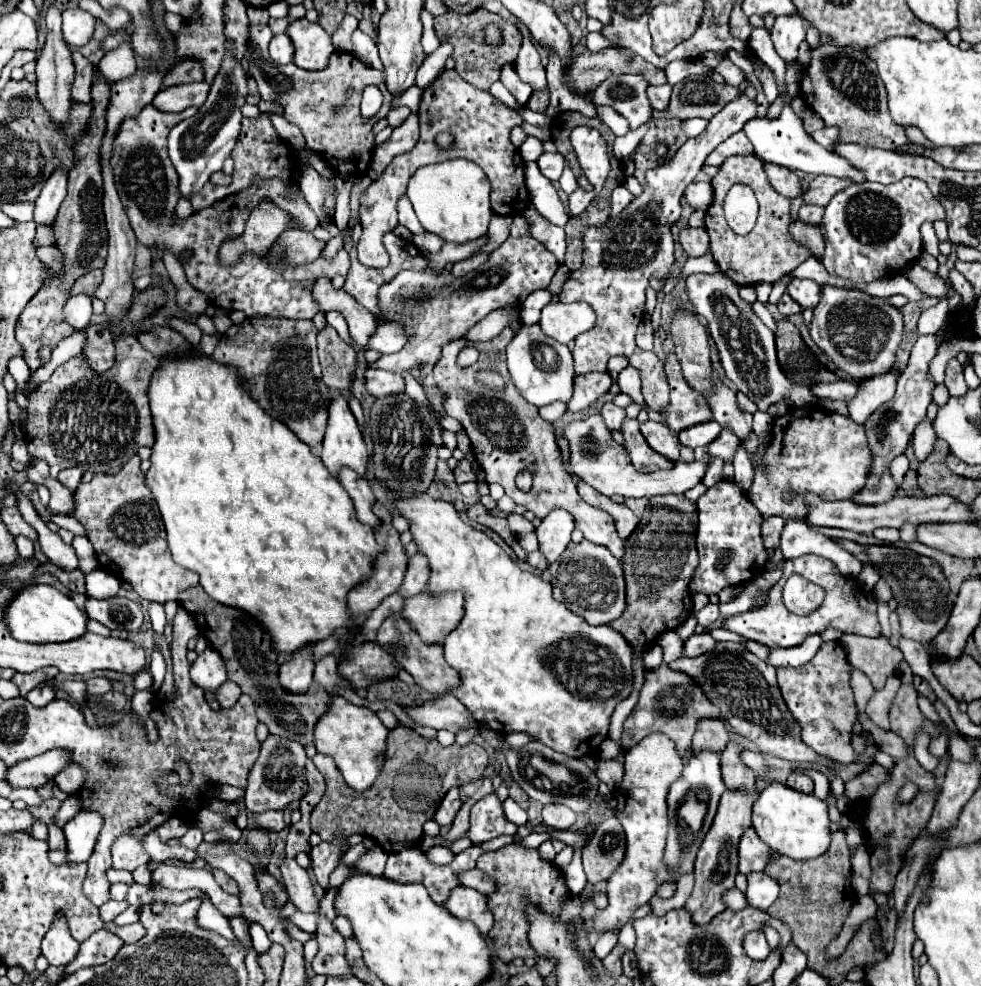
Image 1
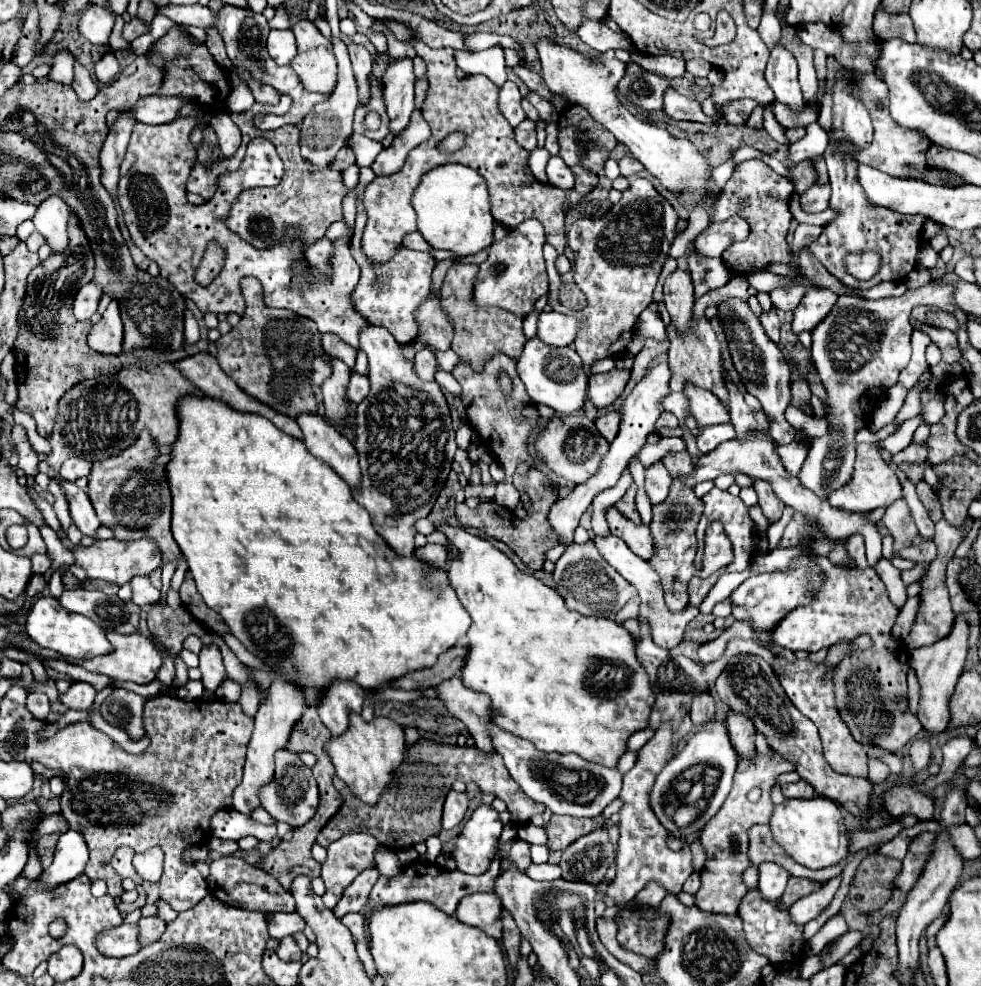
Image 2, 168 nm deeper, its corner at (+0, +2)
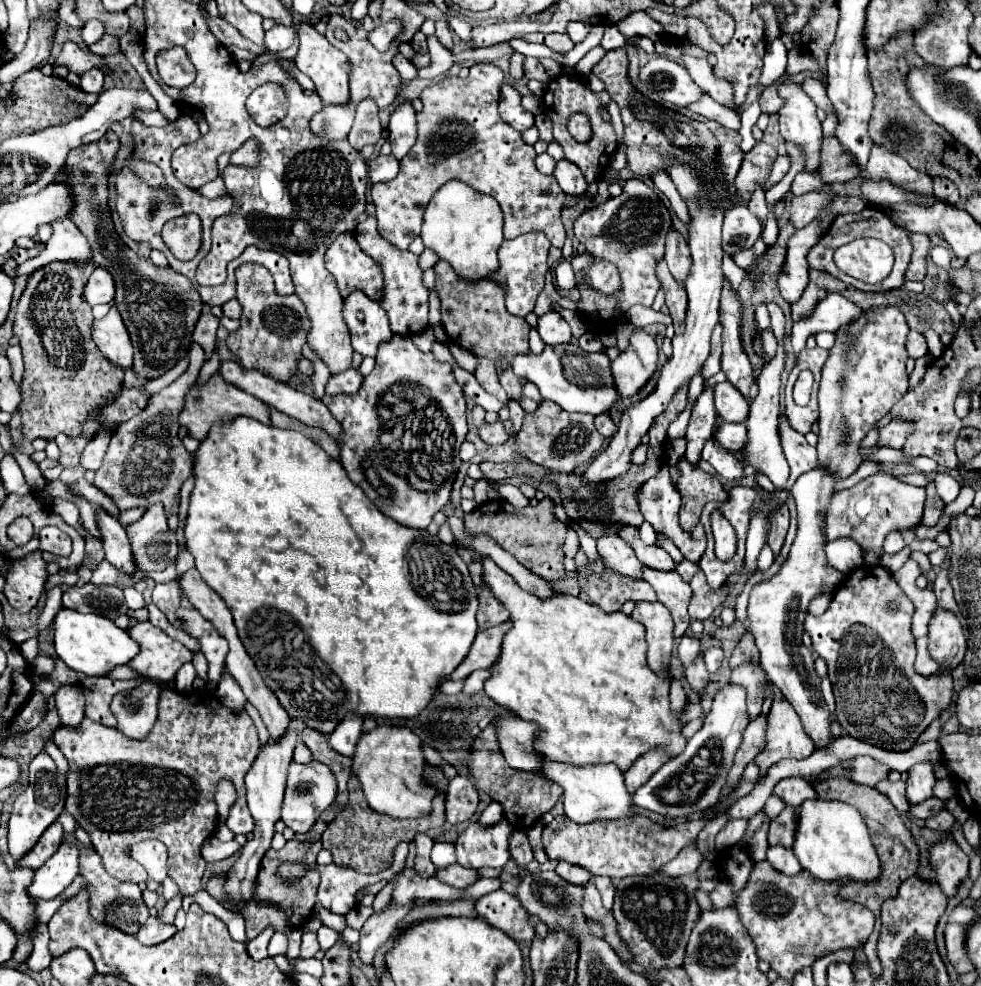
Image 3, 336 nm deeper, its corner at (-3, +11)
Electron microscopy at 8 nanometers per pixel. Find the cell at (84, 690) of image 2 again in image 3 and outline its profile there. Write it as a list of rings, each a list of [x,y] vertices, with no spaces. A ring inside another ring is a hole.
[[[61,685],[55,693],[59,721],[65,727],[77,727],[85,717],[85,697],[75,685]]]

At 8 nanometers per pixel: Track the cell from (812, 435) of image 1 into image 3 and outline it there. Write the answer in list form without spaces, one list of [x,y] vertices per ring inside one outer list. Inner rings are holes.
[[[875,473],[859,481],[855,487],[833,495],[833,501],[829,503],[829,513],[827,513],[827,539],[835,541],[835,539],[849,537],[863,551],[875,553],[877,559],[881,561],[883,539],[891,531],[915,529],[923,517],[923,503],[925,503],[923,487],[901,483],[889,473]]]

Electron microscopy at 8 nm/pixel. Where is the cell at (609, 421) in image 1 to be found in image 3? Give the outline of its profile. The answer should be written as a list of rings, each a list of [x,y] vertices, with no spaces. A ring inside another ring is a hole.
[[[599,415],[595,419],[595,429],[603,435],[603,437],[611,437],[615,433],[615,423],[611,421],[609,415]]]

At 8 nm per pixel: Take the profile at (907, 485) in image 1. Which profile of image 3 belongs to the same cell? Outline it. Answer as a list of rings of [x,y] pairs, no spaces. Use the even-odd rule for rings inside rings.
[[[929,483],[929,487],[927,487],[927,501],[925,501],[925,513],[923,513],[923,525],[933,527],[939,521],[939,517],[943,515],[943,507],[945,507],[945,503],[937,495],[935,485]]]

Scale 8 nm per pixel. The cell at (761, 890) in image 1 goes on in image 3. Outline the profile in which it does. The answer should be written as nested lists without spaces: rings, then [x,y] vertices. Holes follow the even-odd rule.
[[[773,845],[767,851],[767,861],[785,875],[797,875],[801,871],[801,865],[793,853],[793,849],[785,849],[783,845]]]

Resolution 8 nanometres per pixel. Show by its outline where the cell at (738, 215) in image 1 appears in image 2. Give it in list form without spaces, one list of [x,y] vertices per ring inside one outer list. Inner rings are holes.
[[[742,216],[728,218],[720,224],[710,224],[702,230],[696,240],[694,248],[702,256],[722,256],[722,252],[736,240],[744,240],[748,236],[748,222]]]

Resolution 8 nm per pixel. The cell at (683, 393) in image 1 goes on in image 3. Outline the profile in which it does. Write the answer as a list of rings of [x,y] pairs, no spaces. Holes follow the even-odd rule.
[[[729,381],[715,387],[715,407],[717,415],[729,423],[743,423],[749,415],[749,401]]]

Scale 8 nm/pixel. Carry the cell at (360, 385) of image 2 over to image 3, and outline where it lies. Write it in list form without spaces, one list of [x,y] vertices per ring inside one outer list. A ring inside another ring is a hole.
[[[347,369],[339,375],[331,375],[331,379],[327,381],[327,395],[339,395],[339,393],[355,393],[363,383],[363,377],[357,369]]]

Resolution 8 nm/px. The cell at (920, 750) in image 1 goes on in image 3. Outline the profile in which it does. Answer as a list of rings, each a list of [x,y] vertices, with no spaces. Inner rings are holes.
[[[915,623],[915,635],[917,635],[917,659],[915,659],[915,671],[919,673],[919,675],[925,675],[925,677],[929,677],[929,675],[933,675],[935,673],[935,669],[939,667],[931,657],[929,657],[929,651],[927,651],[927,625],[923,625],[921,629],[919,629],[921,625],[919,623]]]

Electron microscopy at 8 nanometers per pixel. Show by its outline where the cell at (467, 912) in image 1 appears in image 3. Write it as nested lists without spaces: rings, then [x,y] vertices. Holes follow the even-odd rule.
[[[499,889],[477,899],[475,907],[479,917],[485,917],[489,925],[501,929],[511,939],[527,943],[533,941],[535,931],[533,925],[529,923],[529,913],[515,895]]]

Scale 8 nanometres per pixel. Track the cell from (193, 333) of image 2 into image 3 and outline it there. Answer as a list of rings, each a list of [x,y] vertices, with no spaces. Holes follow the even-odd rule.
[[[193,343],[189,357],[189,369],[179,379],[175,379],[163,391],[155,393],[145,405],[145,411],[125,421],[125,425],[117,427],[109,443],[109,451],[103,459],[103,465],[95,473],[95,485],[109,497],[113,497],[119,509],[123,511],[131,507],[149,509],[151,505],[161,501],[165,505],[167,515],[171,515],[175,495],[193,471],[193,455],[183,447],[183,441],[179,439],[181,423],[177,421],[177,417],[185,407],[185,397],[203,367],[203,349]]]

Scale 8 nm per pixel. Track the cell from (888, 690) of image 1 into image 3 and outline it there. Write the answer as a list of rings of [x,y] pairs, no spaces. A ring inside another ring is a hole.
[[[863,565],[861,569],[857,569],[857,579],[847,579],[835,593],[833,593],[833,599],[831,599],[831,605],[829,609],[815,617],[811,613],[807,613],[805,617],[805,631],[811,635],[813,639],[813,651],[825,659],[827,663],[827,669],[829,669],[829,681],[831,681],[831,687],[833,687],[833,695],[835,695],[835,707],[837,707],[837,719],[843,727],[843,731],[853,737],[853,739],[859,739],[863,743],[869,743],[869,745],[875,745],[879,749],[887,749],[887,751],[909,751],[915,741],[919,739],[919,735],[933,723],[933,719],[937,719],[941,715],[941,711],[945,711],[949,705],[951,705],[951,699],[953,699],[953,679],[951,679],[951,673],[941,673],[941,675],[931,675],[931,677],[923,677],[919,673],[915,673],[913,669],[913,663],[915,663],[915,637],[911,633],[911,617],[915,613],[915,607],[913,607],[913,601],[903,593],[903,589],[895,583],[895,579],[891,577],[891,573],[881,567],[881,565]],[[889,605],[895,605],[895,611],[889,611]]]

